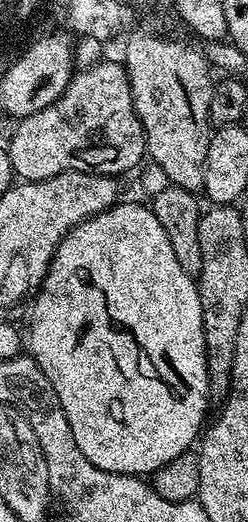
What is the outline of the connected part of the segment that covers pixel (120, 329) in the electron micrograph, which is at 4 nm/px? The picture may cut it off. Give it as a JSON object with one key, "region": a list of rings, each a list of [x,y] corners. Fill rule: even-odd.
{"region":[[[119,203],[96,214],[95,217],[89,217],[84,223],[68,231],[68,235],[58,244],[54,258],[50,260],[50,270],[42,280],[42,288],[33,298],[29,309],[29,356],[33,357],[40,371],[48,375],[48,383],[60,399],[60,407],[68,419],[68,427],[72,427],[72,439],[76,439],[76,447],[84,451],[84,455],[92,464],[109,473],[152,475],[160,467],[172,463],[176,455],[187,452],[199,440],[208,421],[206,408],[209,407],[210,401],[212,402],[200,295],[195,278],[186,273],[184,267],[180,267],[180,262],[172,252],[172,243],[168,243],[168,234],[164,232],[164,227],[160,227],[160,219],[156,219],[153,208],[146,206],[145,209],[142,205]]]}

